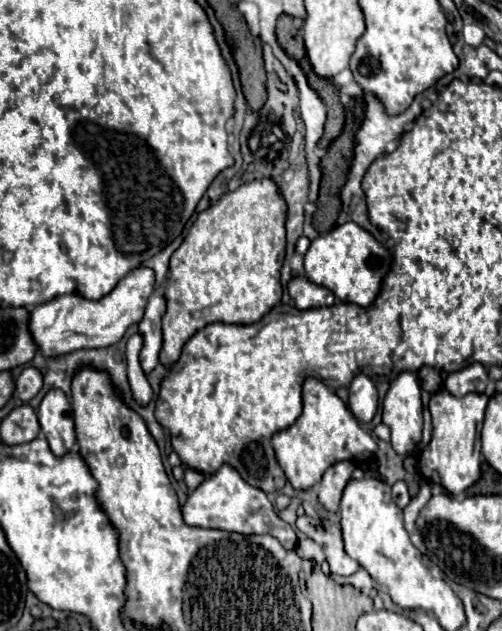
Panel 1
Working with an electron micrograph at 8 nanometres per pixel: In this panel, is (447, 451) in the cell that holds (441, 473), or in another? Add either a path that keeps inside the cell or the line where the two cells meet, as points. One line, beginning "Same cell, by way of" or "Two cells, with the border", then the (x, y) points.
Same cell, by way of (443, 461)

